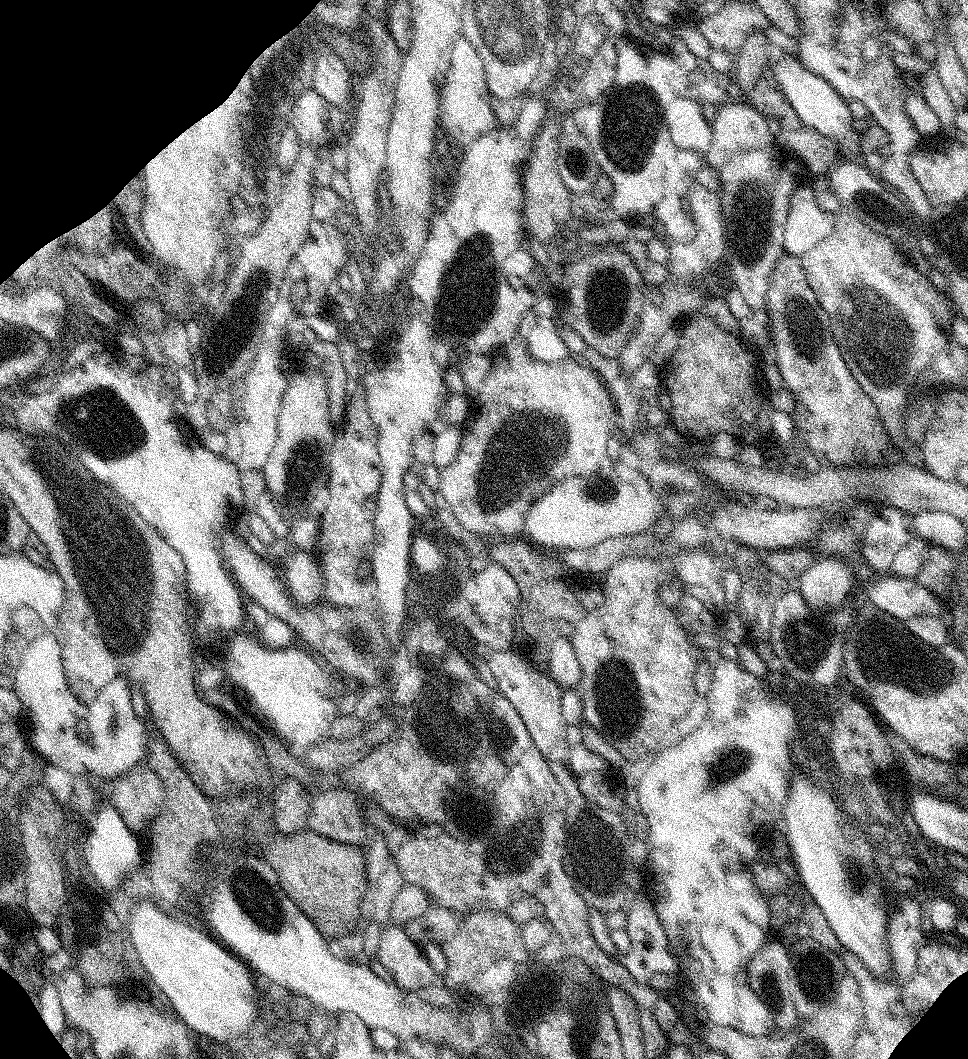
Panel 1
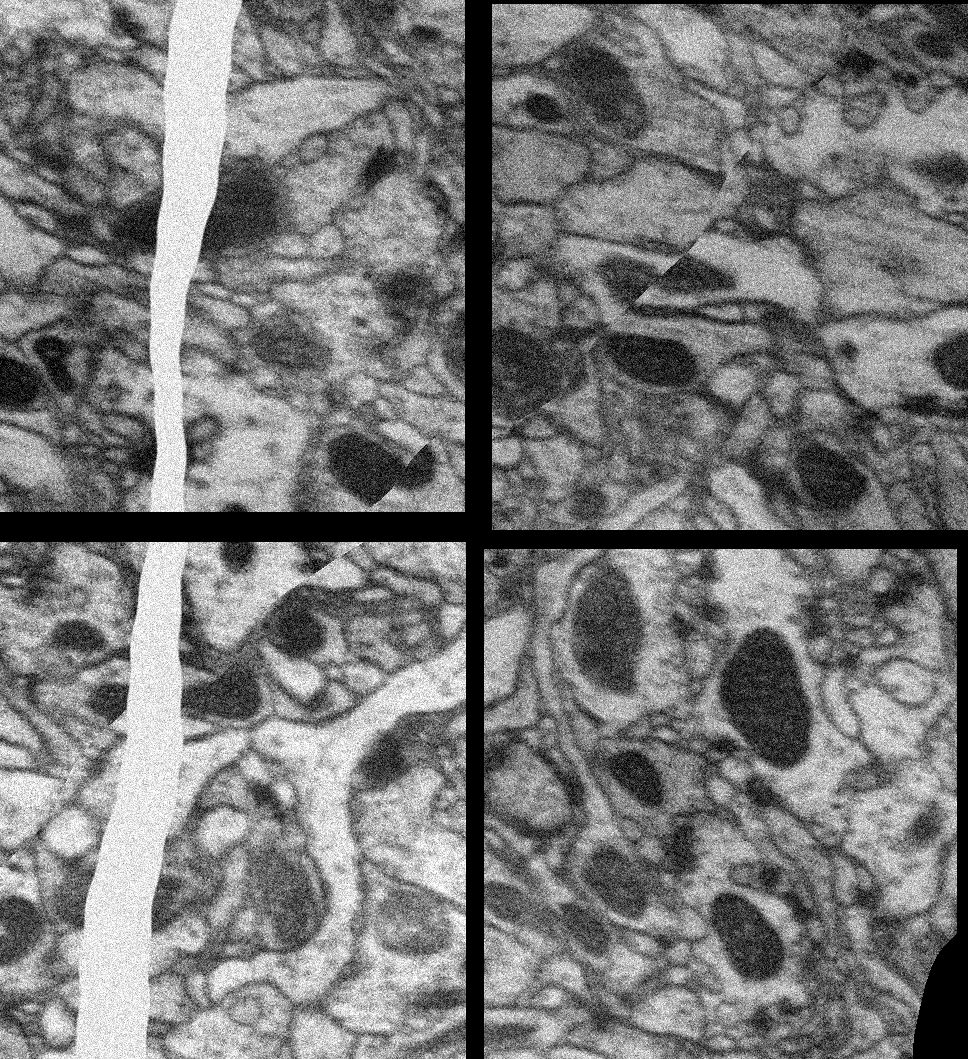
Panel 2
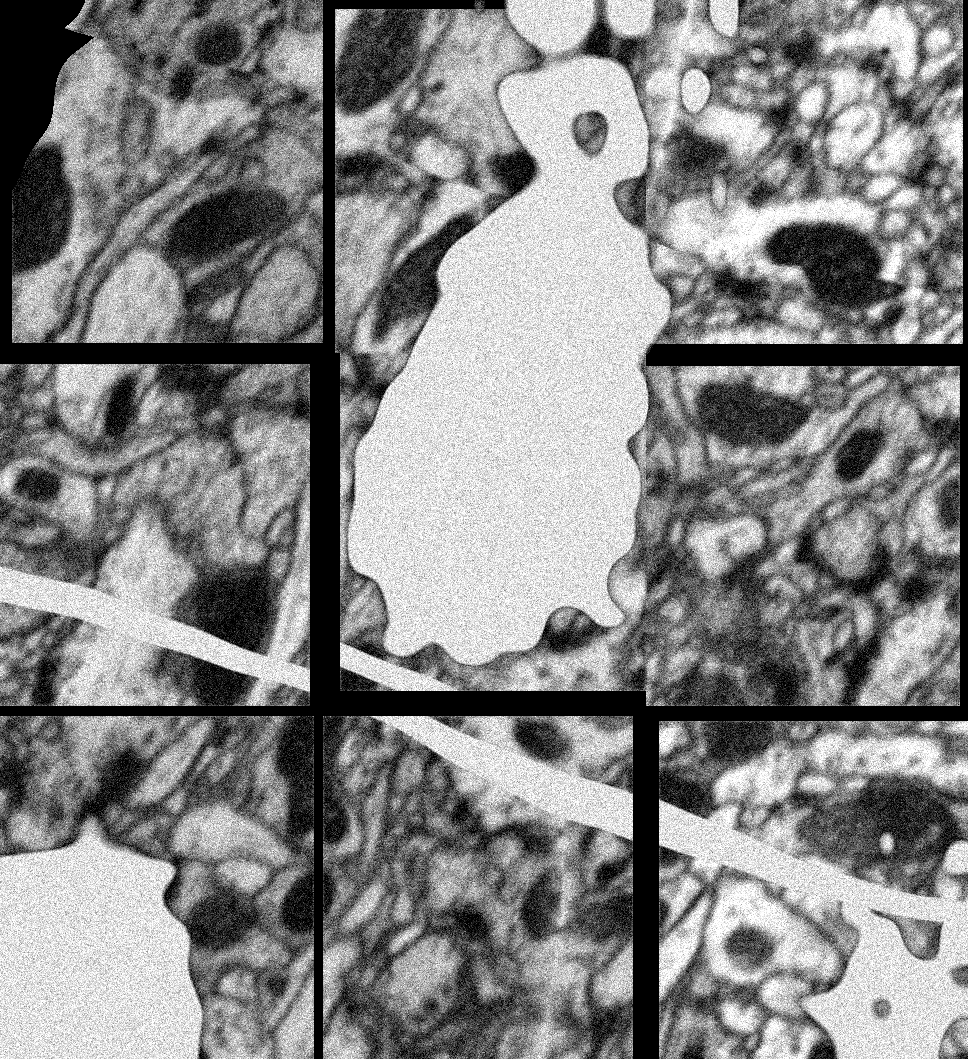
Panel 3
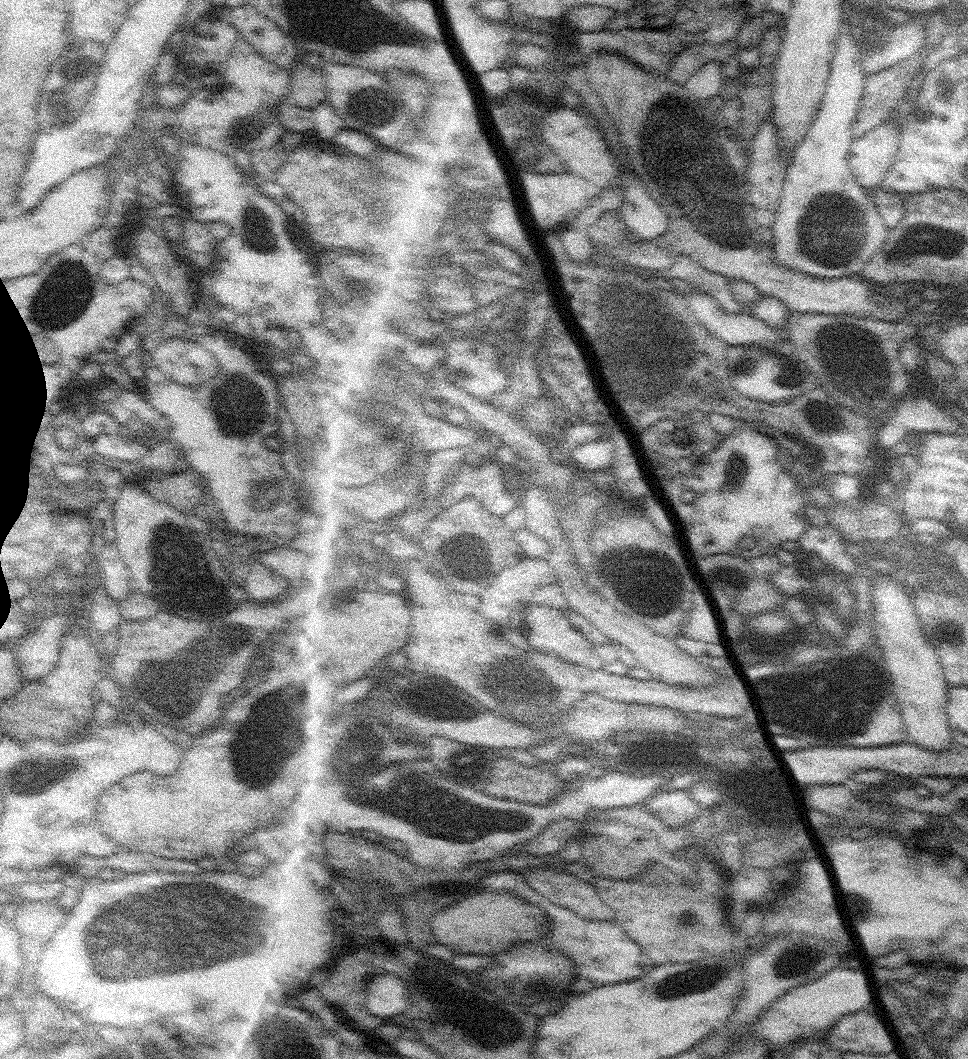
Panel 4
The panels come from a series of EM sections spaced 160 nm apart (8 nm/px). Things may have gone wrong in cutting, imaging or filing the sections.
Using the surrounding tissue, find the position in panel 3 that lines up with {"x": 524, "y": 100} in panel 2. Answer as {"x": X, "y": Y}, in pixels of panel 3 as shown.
{"x": 216, "y": 298}

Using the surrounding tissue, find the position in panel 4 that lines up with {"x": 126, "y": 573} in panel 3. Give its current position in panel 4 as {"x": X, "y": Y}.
{"x": 790, "y": 923}

